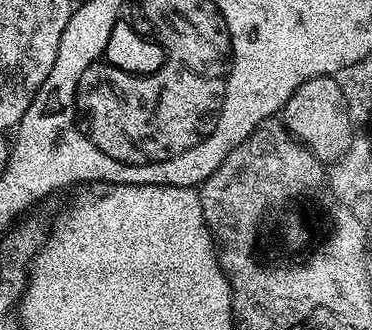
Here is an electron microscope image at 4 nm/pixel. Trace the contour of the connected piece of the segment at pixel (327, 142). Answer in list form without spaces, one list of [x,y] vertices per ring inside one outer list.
[[[333,76],[314,77],[303,83],[282,108],[285,129],[310,149],[314,157],[325,165],[333,165],[350,148],[354,136],[354,124],[347,109],[346,98]]]

